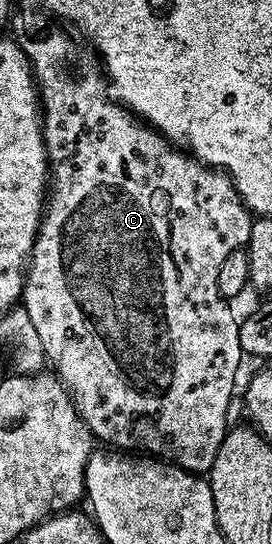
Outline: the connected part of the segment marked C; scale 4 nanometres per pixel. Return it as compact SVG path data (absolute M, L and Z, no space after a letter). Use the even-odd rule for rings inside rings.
M31 27L17 35L18 45L31 63L31 74L35 76L37 84L43 121L43 143L47 146L50 175L49 194L45 199L43 218L39 221L39 236L35 238L23 280L21 307L28 311L33 327L41 337L50 370L67 388L72 407L98 442L100 439L111 446L108 448L123 453L146 453L174 463L183 471L207 473L229 430L227 410L231 407L231 394L235 391L239 362L244 362L245 359L239 336L240 320L235 319L231 312L232 304L220 295L217 277L221 273L225 257L246 248L253 215L239 198L239 190L228 174L199 162L112 98L109 94L109 80L98 54L86 42L78 43L70 35L72 32L67 31L62 31L59 27Z

